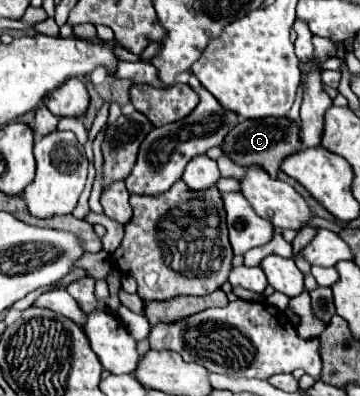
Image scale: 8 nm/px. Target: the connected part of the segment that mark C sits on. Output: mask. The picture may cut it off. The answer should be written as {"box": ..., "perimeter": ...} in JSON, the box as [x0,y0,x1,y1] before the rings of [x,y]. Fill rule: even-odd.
{"box":[223,117,301,177],"perimeter":[[[289,117],[281,119],[245,119],[223,141],[223,151],[229,153],[229,157],[241,165],[261,165],[271,177],[277,177],[281,169],[281,161],[293,153],[301,151],[301,125],[297,121],[291,121]]]}

